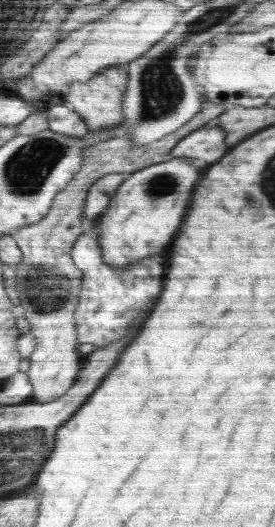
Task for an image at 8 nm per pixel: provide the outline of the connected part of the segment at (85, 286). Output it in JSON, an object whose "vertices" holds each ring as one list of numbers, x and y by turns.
{"vertices":[[95,227,86,228,85,232,75,240,71,258,83,274,79,304,75,307,78,344,89,343,99,349,117,340,123,340,131,332,135,322,139,324,139,320,147,316,147,310,153,302,151,296,159,296,163,288,166,269,162,259,151,256,131,264,125,270,113,270,103,262]]}

